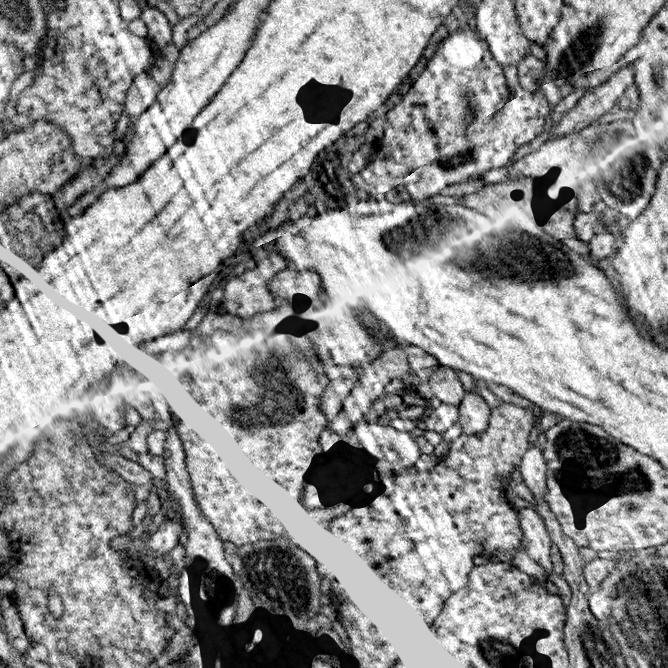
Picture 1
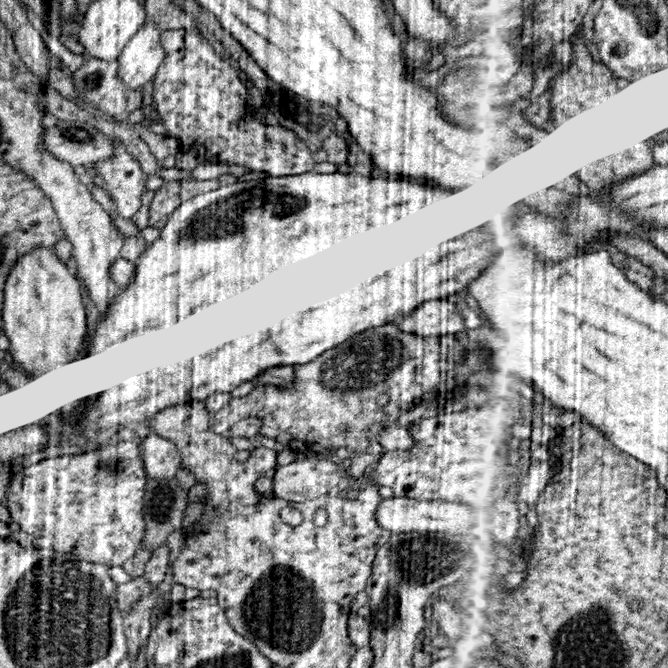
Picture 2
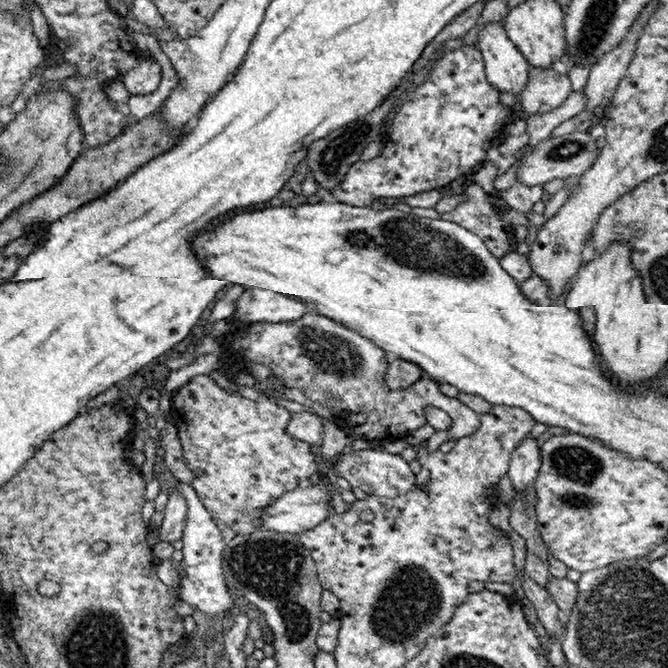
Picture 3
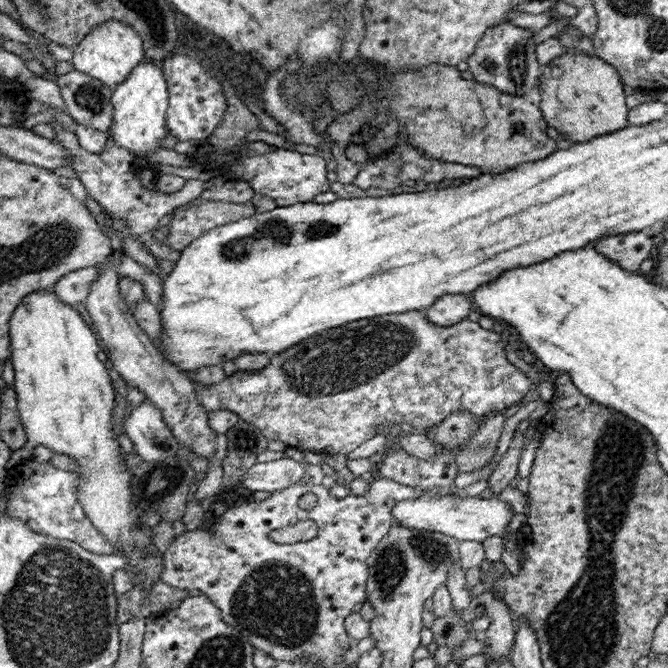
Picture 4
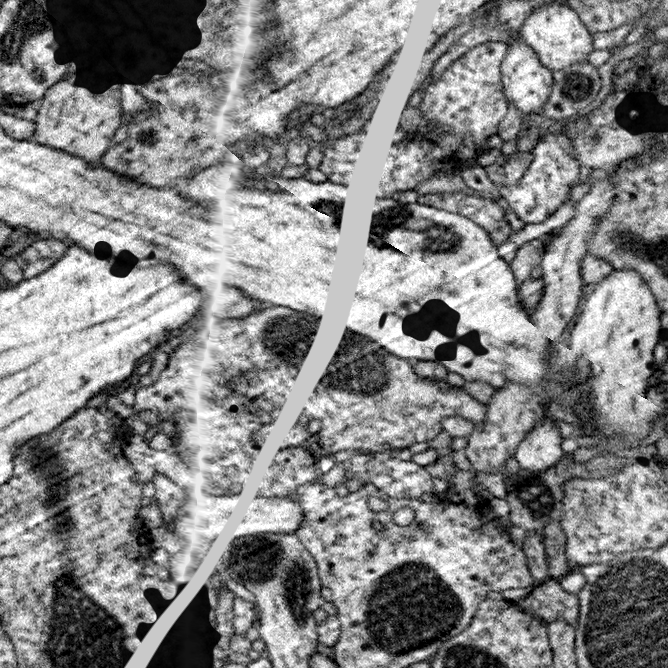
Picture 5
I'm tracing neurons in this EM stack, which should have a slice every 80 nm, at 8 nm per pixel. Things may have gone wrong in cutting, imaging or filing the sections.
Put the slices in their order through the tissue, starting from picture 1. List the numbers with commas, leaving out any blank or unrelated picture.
1, 3, 2, 5, 4

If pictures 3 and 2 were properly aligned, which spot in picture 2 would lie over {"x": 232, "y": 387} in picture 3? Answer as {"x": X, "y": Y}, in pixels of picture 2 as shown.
{"x": 460, "y": 399}

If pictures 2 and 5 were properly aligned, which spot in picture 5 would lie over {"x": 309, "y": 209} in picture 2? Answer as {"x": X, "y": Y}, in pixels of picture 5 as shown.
{"x": 373, "y": 244}

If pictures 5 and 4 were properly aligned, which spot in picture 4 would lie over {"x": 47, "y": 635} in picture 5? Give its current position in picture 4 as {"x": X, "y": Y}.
{"x": 620, "y": 625}

